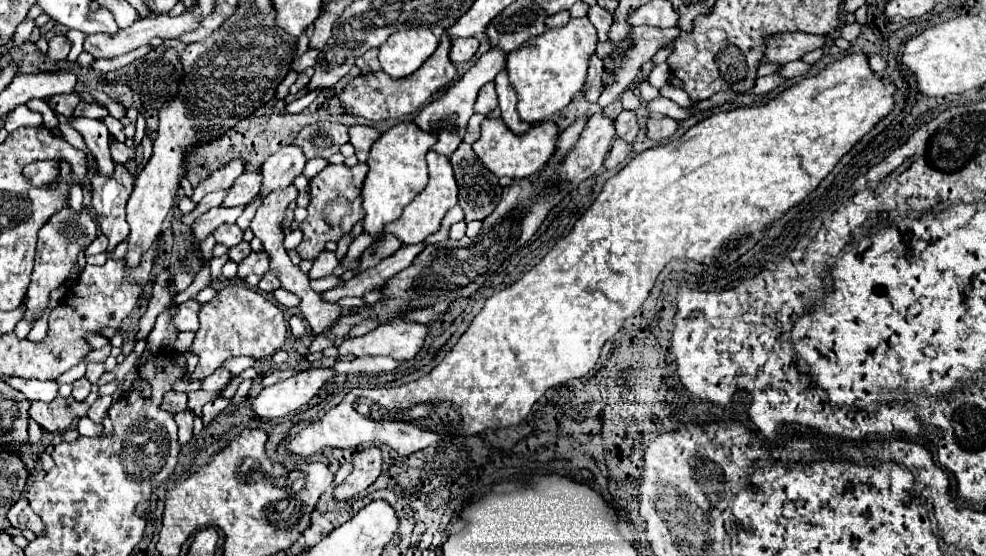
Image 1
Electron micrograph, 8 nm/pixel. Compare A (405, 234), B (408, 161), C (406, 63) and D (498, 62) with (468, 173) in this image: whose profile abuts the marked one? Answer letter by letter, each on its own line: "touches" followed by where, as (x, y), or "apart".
A: touches (455, 179)
B: apart
C: apart
D: touches (455, 149)

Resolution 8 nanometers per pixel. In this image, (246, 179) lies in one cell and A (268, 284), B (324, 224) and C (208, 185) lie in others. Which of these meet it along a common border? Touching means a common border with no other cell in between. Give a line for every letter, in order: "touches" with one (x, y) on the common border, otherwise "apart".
A: apart
B: apart
C: touches (235, 179)

